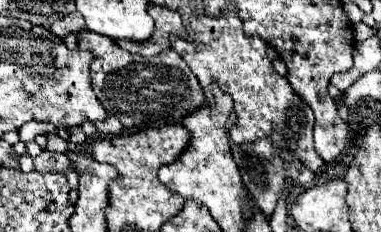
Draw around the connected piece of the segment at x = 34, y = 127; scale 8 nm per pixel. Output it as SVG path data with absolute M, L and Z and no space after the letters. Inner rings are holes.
M28 122L28 124L24 124L24 126L18 130L22 142L30 142L30 140L34 140L38 134L44 134L44 132L54 132L54 134L56 134L56 128L52 128L52 126L46 124L46 122Z

